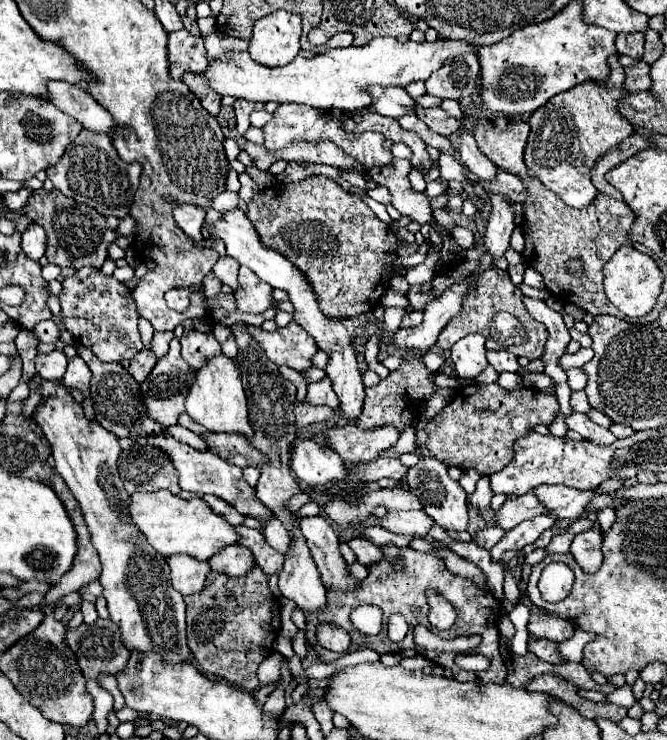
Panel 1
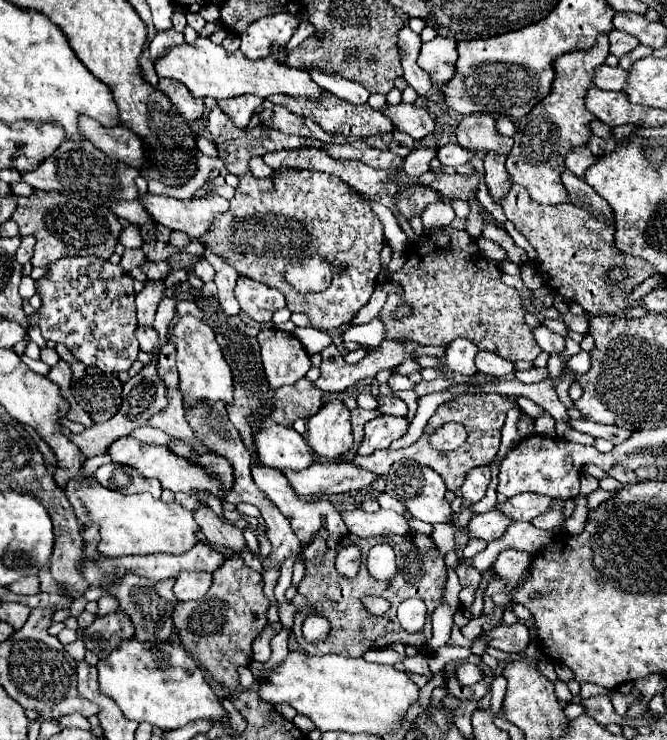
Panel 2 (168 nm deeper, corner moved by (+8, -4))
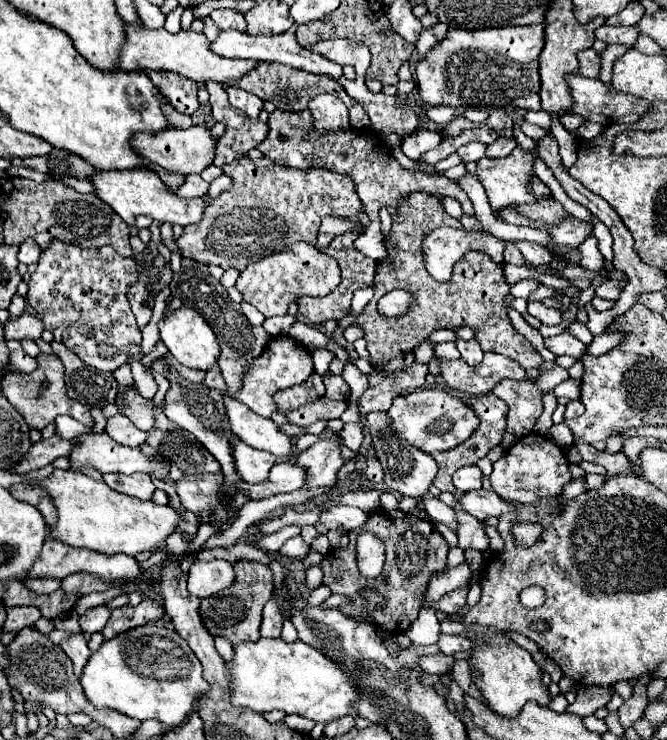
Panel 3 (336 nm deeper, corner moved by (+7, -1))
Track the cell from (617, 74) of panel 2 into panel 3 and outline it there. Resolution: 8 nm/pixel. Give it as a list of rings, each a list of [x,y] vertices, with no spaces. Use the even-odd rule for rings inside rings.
[[[586,48],[586,50],[578,52],[578,72],[586,78],[598,78],[600,56],[592,48]]]

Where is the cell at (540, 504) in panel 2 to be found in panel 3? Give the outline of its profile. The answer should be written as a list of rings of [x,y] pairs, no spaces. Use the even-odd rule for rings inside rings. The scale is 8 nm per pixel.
[[[470,490],[460,496],[460,506],[464,512],[476,516],[478,520],[486,520],[488,516],[502,516],[502,512],[514,512],[510,504],[498,498],[492,490]]]

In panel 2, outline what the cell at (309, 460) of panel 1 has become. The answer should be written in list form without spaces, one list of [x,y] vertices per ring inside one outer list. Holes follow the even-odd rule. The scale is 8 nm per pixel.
[[[263,419],[263,427],[257,431],[257,453],[263,465],[285,471],[303,471],[315,463],[315,455],[307,441],[289,427]]]

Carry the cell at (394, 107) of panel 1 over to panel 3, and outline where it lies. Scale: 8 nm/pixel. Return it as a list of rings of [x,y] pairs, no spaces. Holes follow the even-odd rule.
[[[293,24],[290,28],[290,32],[284,32],[282,36],[250,36],[246,32],[240,32],[240,30],[220,30],[218,32],[218,38],[210,44],[210,50],[218,56],[224,56],[224,58],[252,58],[252,60],[268,60],[268,62],[280,62],[280,64],[288,64],[292,68],[298,68],[298,70],[306,70],[306,72],[312,72],[312,74],[326,74],[330,78],[336,78],[342,74],[342,66],[338,64],[330,64],[330,60],[322,60],[322,56],[318,54],[312,54],[310,50],[302,48],[298,42],[296,42],[296,30],[298,24]]]

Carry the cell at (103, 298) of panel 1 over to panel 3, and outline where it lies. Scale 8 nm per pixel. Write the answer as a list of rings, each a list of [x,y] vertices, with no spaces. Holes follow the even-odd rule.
[[[54,240],[50,248],[40,254],[36,272],[30,276],[30,282],[28,282],[26,300],[42,318],[46,330],[54,334],[56,342],[72,350],[84,364],[96,370],[114,372],[116,368],[126,364],[130,358],[138,356],[140,352],[142,336],[126,300],[126,288],[128,284],[134,282],[134,276],[136,276],[134,258],[124,258],[118,252],[114,252],[114,248],[110,246],[80,248],[62,240]]]

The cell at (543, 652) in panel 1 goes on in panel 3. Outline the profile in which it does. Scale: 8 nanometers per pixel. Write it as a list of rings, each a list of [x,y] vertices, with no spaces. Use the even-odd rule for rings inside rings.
[[[440,634],[440,640],[438,640],[438,648],[442,654],[446,656],[454,656],[458,652],[468,652],[470,646],[476,646],[478,642],[470,642],[468,638],[462,638],[462,636],[450,636],[450,634]]]

